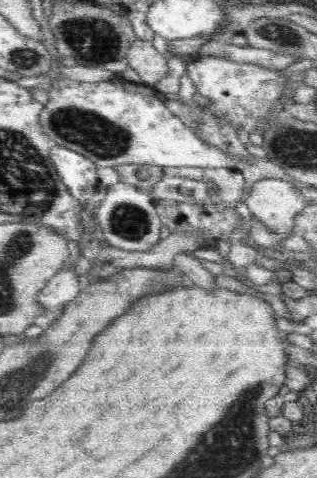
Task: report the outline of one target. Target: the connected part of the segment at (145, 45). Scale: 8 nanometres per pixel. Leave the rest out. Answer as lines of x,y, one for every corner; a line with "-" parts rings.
137,39
131,44
126,58
129,69
137,72
145,85
153,87
168,73
166,56
159,54
152,42

